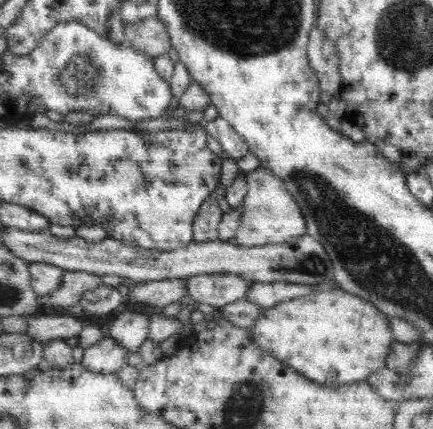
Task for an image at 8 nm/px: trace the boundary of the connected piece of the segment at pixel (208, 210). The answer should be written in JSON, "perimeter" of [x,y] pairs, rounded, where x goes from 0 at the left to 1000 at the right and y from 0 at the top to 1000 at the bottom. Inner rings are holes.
{"perimeter":[[[506,420],[494,450],[471,471],[450,503],[446,562],[469,564],[506,555],[503,527],[517,501],[506,483],[506,462],[517,462],[520,457],[522,443]]]}

